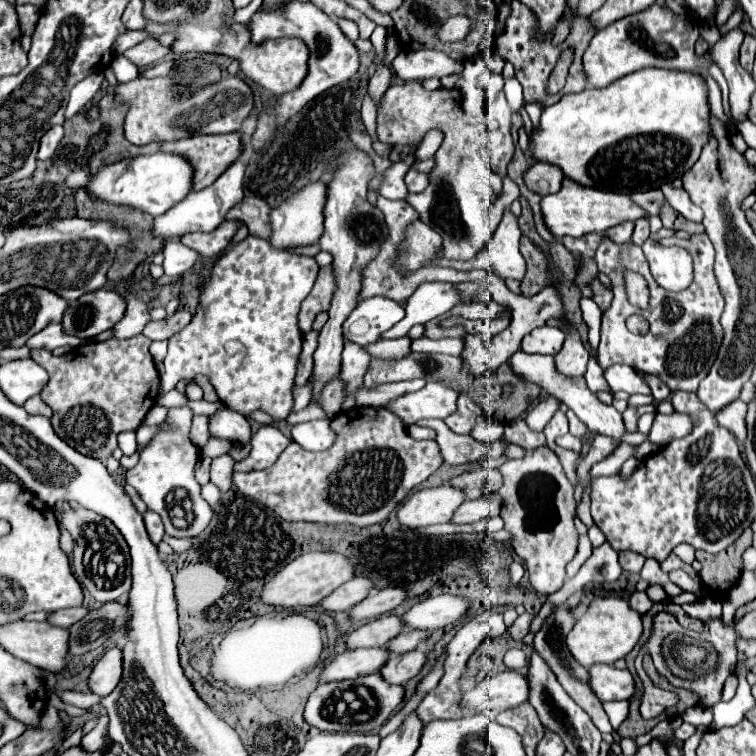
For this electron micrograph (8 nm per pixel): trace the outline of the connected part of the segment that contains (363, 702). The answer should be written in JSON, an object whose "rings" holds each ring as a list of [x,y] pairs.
{"rings":[[[379,672],[359,676],[357,680],[325,682],[311,692],[305,706],[305,722],[325,732],[377,732],[387,722],[387,718],[391,718],[403,698],[405,688],[385,682]]]}

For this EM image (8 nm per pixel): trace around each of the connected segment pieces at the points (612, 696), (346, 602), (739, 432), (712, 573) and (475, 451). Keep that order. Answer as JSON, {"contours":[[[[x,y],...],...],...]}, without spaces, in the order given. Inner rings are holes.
{"contours":[[[[593,664],[589,668],[591,688],[601,702],[629,700],[635,692],[635,682],[629,670],[617,670],[609,664]]],[[[357,576],[349,580],[349,584],[343,584],[341,588],[337,588],[337,592],[329,594],[325,600],[321,600],[321,606],[327,612],[351,610],[355,604],[365,600],[373,590],[375,590],[373,580],[369,580],[367,576]]],[[[735,400],[733,404],[729,404],[729,408],[721,410],[721,414],[717,412],[715,418],[721,426],[725,426],[727,430],[731,430],[737,438],[739,444],[743,444],[747,440],[747,422],[745,422],[745,416],[747,416],[747,404],[741,402],[741,400]]],[[[747,528],[739,540],[735,540],[737,548],[731,546],[719,554],[707,554],[696,551],[696,560],[703,564],[699,576],[709,592],[717,592],[717,596],[725,594],[741,576],[741,554],[747,546],[751,546],[751,530]]],[[[427,420],[427,426],[437,430],[437,444],[439,452],[445,464],[457,466],[457,464],[469,464],[479,462],[485,454],[491,454],[493,458],[499,458],[503,454],[503,444],[497,442],[495,446],[489,446],[485,442],[475,440],[473,436],[461,436],[451,432],[443,420]]]]}

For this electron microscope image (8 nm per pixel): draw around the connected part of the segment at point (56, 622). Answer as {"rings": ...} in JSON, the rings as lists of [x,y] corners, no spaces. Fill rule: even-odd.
{"rings":[[[79,606],[79,608],[67,608],[67,610],[57,610],[49,616],[49,622],[53,626],[61,626],[61,628],[71,628],[75,622],[79,622],[85,614],[89,612],[89,608]]]}

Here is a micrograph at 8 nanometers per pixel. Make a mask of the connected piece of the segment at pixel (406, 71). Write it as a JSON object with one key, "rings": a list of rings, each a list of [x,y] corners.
{"rings":[[[401,50],[393,60],[395,74],[401,80],[427,80],[427,78],[443,78],[449,74],[463,72],[463,64],[451,60],[445,52],[439,50]]]}

